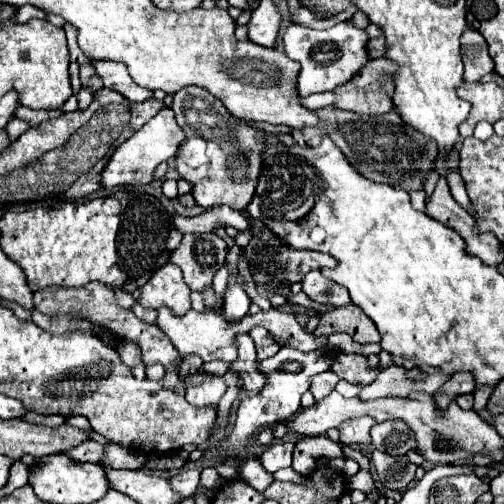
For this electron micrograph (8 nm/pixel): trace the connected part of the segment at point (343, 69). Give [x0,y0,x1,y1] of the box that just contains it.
[282,22,368,98]

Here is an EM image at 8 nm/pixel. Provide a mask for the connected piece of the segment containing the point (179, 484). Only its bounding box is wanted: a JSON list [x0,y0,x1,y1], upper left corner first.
[170,468,200,498]

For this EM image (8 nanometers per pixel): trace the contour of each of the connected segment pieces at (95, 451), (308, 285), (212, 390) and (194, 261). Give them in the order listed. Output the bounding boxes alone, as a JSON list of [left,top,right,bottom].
[[64,440,104,462],[300,270,350,308],[186,376,226,406],[170,234,226,292]]

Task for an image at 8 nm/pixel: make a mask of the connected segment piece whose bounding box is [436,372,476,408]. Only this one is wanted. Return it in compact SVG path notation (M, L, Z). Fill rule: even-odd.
M456 372L452 374L452 378L440 388L440 392L436 394L436 404L440 408L446 408L446 404L450 404L450 400L454 400L458 394L468 394L474 392L476 382L472 372Z

